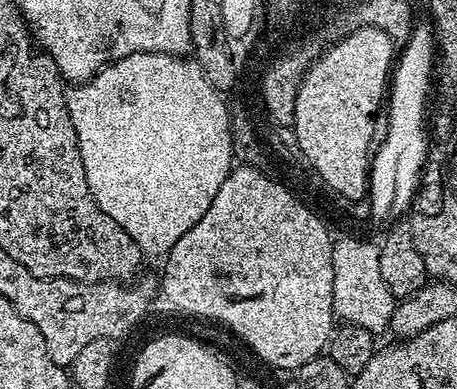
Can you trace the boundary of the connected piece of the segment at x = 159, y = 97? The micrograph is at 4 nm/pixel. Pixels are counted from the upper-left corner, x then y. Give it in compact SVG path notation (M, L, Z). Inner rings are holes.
M150 52L125 56L121 60L112 62L110 66L103 67L98 74L91 77L91 81L80 82L67 90L67 107L69 116L73 120L73 128L77 132L77 140L81 148L81 164L85 164L85 180L89 184L89 192L101 208L101 212L105 212L105 216L113 216L113 220L117 220L117 224L121 224L121 228L125 228L125 232L133 236L133 240L141 247L144 255L165 256L170 252L173 244L177 244L177 240L181 240L181 236L185 236L185 232L189 232L189 228L193 228L193 224L197 224L197 220L201 220L201 216L209 212L209 204L213 204L213 196L217 196L217 188L221 188L221 184L225 184L225 180L231 175L227 123L222 106L213 99L215 93L214 84L204 77L203 69L197 61L187 56ZM217 148L223 148L223 156L219 158L213 156L219 152Z

